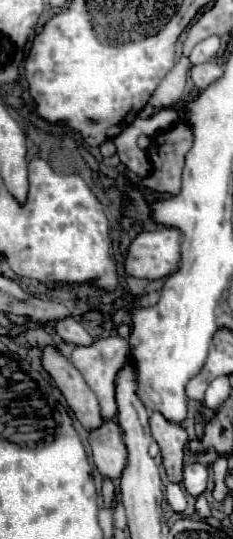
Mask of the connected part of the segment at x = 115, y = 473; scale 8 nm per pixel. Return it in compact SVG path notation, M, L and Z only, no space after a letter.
M113 420L103 422L103 426L89 430L89 444L93 452L95 468L105 478L119 478L121 470L125 468L127 450L123 444L121 428Z

